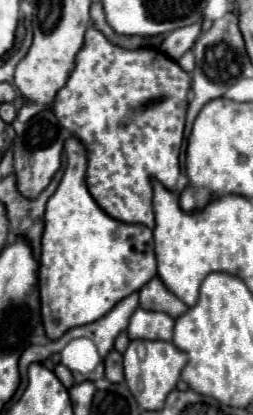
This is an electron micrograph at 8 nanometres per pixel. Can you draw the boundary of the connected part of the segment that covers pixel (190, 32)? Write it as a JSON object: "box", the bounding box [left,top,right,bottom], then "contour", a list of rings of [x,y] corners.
{"box":[160,20,202,60],"contour":[[[198,20],[198,24],[186,26],[186,28],[176,28],[174,32],[170,32],[164,38],[164,42],[160,46],[162,52],[166,56],[170,56],[172,60],[180,60],[180,56],[194,46],[194,42],[196,42],[196,38],[200,34],[200,28],[202,28],[202,20]]]}

